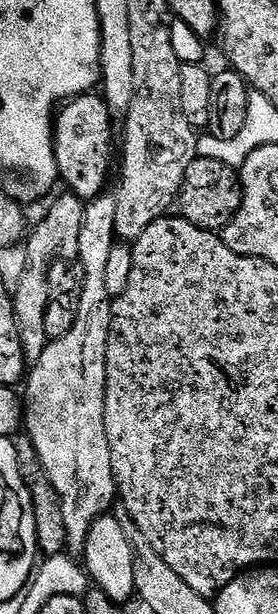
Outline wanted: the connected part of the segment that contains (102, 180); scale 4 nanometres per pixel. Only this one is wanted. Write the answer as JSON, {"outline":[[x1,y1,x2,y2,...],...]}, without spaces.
{"outline":[[86,94,83,96,78,96,77,99,68,101,68,103,66,103,64,107,62,107,60,111,56,113,55,147,57,149,57,170,60,179,63,181,63,184,65,180,66,186,69,187,66,189,68,189,68,191,72,193,72,195,79,197,79,199,83,201,88,202,90,200,94,200,97,196,100,196,102,192,106,191,108,184,105,183,107,183,109,180,109,167,111,167,112,164,114,167,115,164,115,156,113,160,113,124,115,124,115,117,113,117,113,115,110,114,109,107,105,105,105,97,101,94]]}

